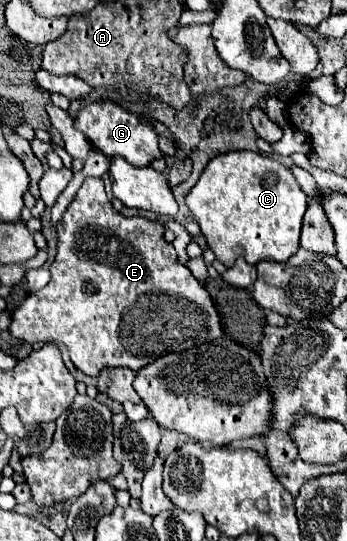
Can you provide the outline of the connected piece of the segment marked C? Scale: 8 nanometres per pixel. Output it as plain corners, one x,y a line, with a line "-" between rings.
241,150
219,154
207,164
199,182
187,194
187,206
193,212
197,224
201,226
207,246
225,266
233,266
239,256
243,256
249,264
257,264
261,260
287,262
299,250
301,220
307,210
307,196
303,194
287,166
265,154

